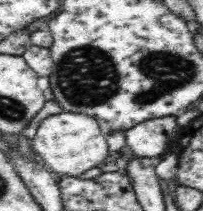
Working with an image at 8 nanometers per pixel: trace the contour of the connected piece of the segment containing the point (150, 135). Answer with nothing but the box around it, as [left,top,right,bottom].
[126,115,178,158]

